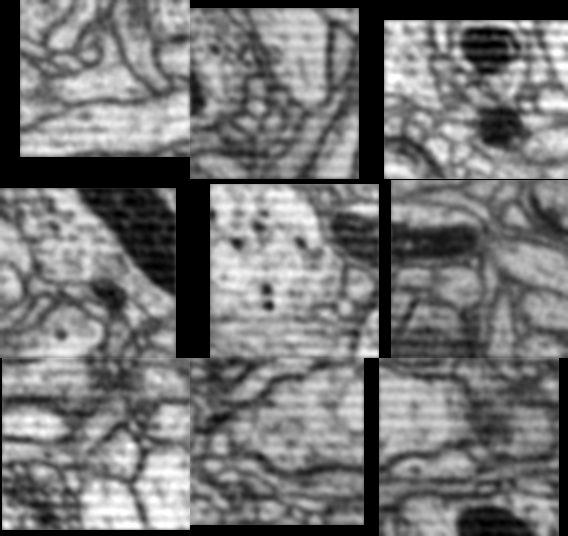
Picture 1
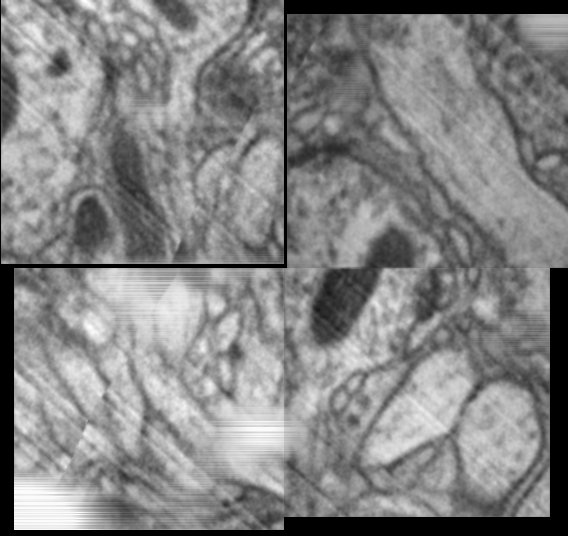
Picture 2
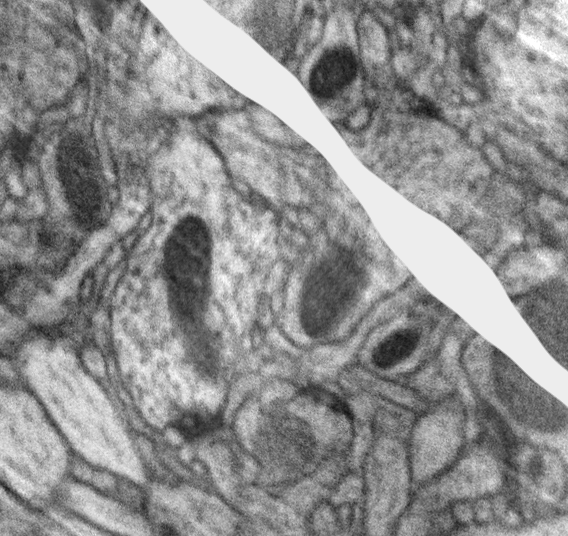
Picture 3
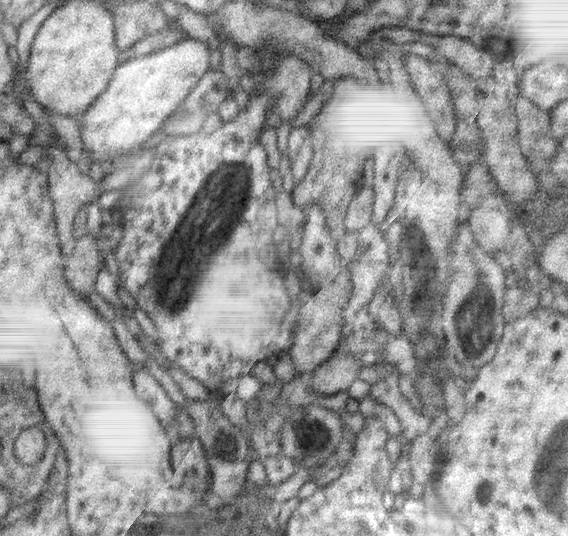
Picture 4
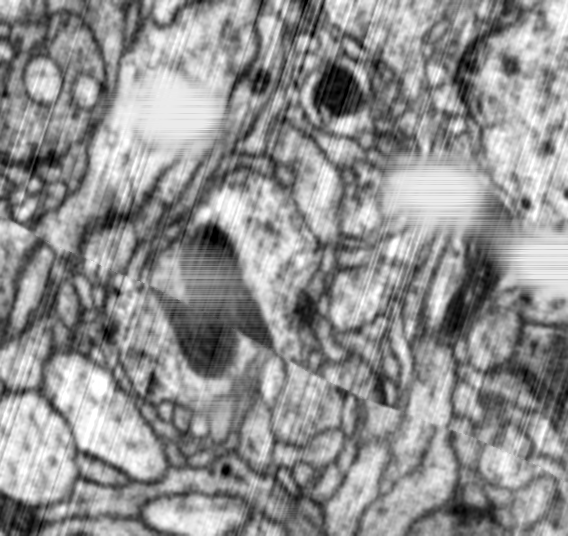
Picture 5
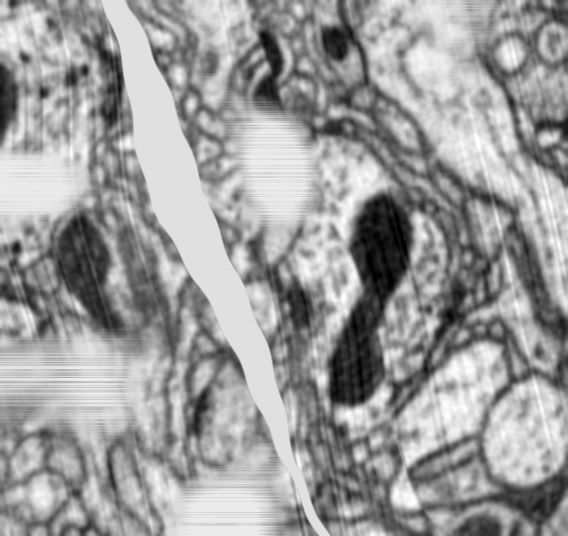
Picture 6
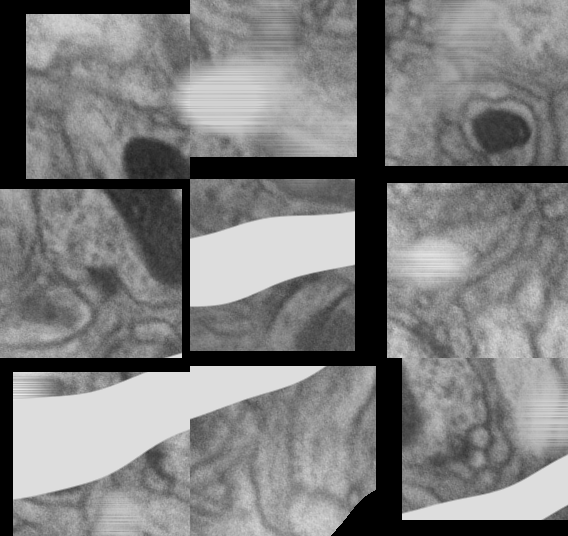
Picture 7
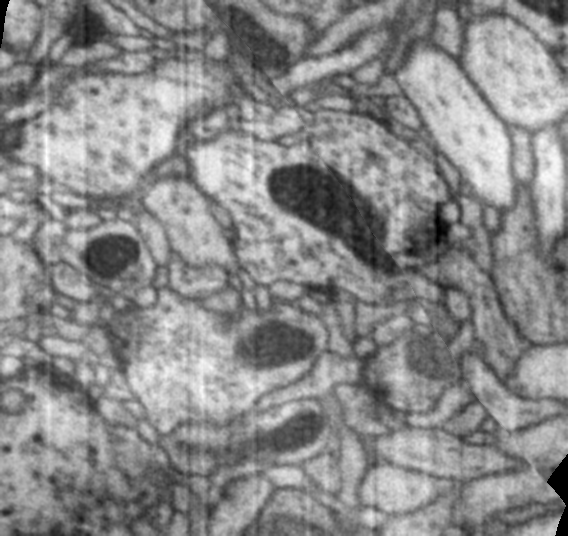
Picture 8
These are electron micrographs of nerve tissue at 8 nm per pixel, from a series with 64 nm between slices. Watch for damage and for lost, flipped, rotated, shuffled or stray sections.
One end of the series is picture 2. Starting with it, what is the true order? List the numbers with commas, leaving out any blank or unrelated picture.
2, 4, 6, 5, 1, 7, 8, 3

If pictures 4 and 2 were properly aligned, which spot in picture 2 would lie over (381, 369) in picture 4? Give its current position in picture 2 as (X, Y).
(177, 174)

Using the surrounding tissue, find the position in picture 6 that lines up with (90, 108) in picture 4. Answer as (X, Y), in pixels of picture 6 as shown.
(500, 391)

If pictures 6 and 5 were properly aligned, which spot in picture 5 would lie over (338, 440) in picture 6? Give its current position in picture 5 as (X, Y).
(220, 413)

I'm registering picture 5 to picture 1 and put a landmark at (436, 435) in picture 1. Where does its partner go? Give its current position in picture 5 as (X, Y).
(151, 159)

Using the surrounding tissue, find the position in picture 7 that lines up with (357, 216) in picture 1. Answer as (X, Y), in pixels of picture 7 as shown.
(285, 135)

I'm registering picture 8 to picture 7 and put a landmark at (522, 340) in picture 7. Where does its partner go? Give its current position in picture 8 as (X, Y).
(458, 84)

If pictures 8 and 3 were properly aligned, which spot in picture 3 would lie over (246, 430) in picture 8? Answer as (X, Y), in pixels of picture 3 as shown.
(418, 293)

